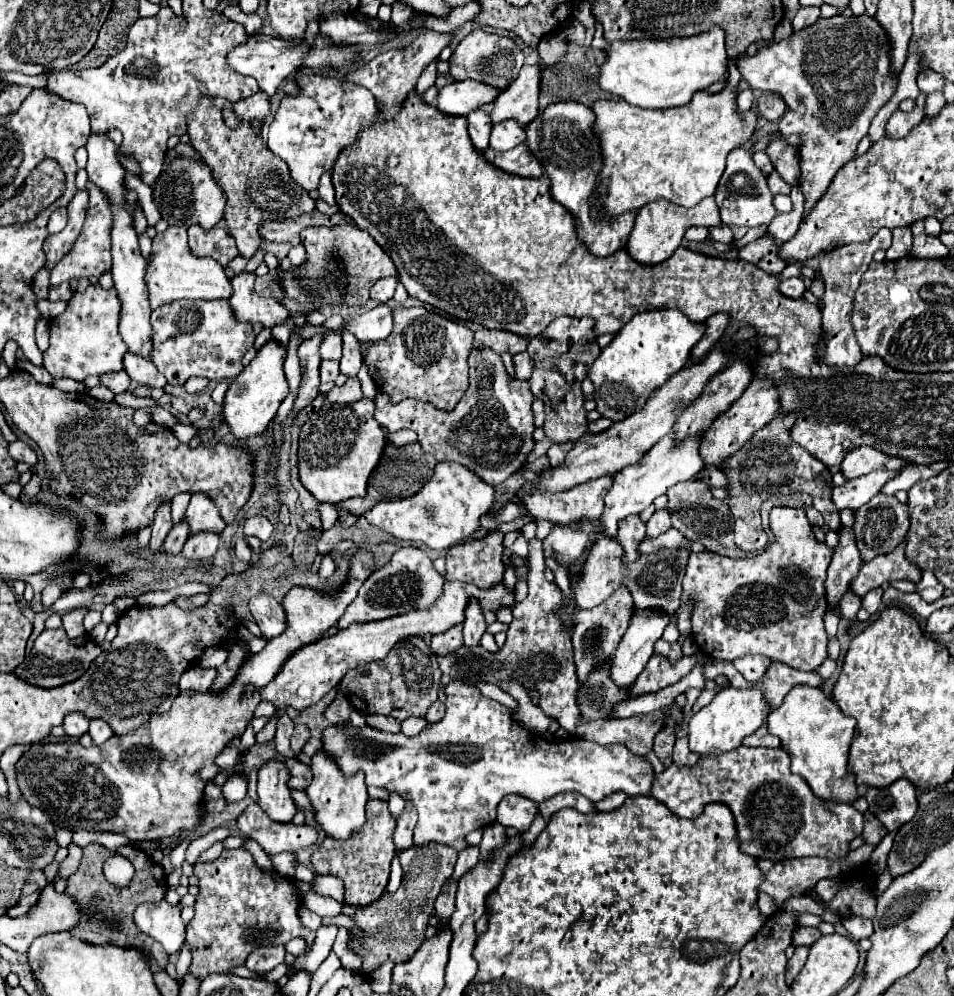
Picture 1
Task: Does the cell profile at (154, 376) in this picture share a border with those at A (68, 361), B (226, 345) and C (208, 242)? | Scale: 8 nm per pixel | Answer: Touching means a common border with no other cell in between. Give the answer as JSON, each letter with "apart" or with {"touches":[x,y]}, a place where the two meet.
{"A":{"touches":[123,360]},"B":{"touches":[160,371]},"C":"apart"}

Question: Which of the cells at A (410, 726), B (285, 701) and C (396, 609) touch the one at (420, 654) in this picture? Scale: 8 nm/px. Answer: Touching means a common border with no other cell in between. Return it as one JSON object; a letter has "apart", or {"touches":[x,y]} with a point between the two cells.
{"A":{"touches":[414,716]},"B":{"touches":[379,660]},"C":"apart"}

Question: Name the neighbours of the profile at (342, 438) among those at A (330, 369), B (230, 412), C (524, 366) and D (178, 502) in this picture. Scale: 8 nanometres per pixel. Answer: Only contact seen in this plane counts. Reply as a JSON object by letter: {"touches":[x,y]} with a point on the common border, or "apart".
{"A":"apart","B":"apart","C":"apart","D":"apart"}

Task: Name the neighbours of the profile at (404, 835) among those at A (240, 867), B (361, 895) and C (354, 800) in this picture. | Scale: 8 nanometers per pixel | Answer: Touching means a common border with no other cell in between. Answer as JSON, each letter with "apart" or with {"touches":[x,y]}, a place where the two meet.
{"A":"apart","B":{"touches":[392,838]},"C":"apart"}

